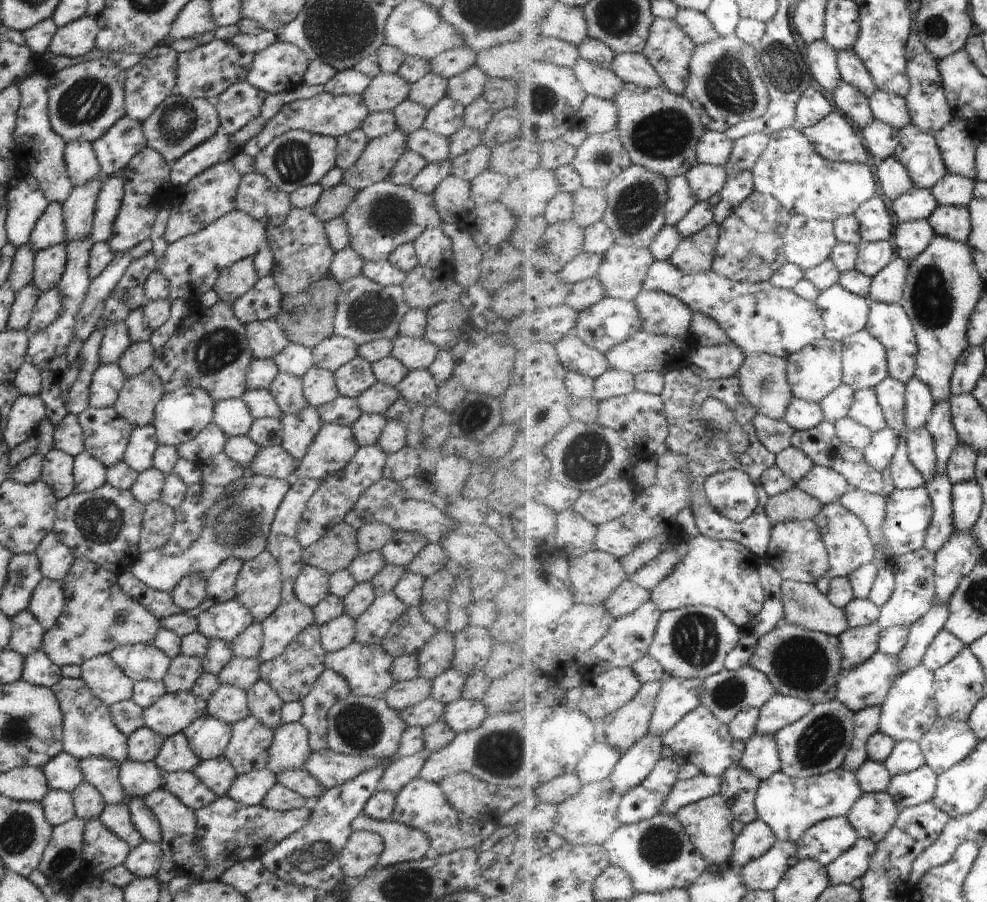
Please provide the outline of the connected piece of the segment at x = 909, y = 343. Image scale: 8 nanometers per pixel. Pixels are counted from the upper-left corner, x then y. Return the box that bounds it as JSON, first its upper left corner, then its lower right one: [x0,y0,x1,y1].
[867,302,920,384]

